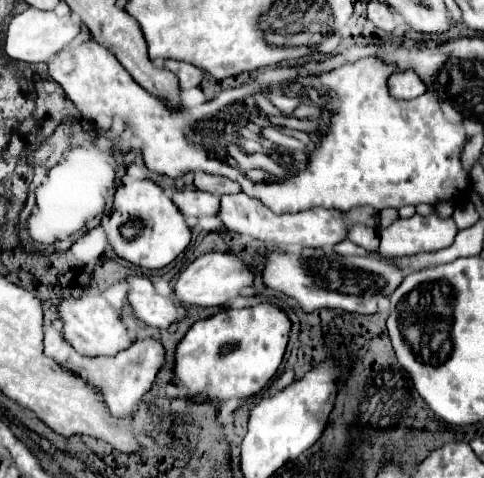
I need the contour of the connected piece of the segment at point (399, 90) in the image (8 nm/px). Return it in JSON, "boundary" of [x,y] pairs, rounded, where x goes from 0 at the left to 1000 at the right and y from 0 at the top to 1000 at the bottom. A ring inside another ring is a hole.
{"boundary":[[[855,146],[814,151],[802,163],[802,184],[806,184],[806,197],[826,209],[851,209],[851,205],[872,201],[880,192],[876,172],[864,163],[864,155]]]}

